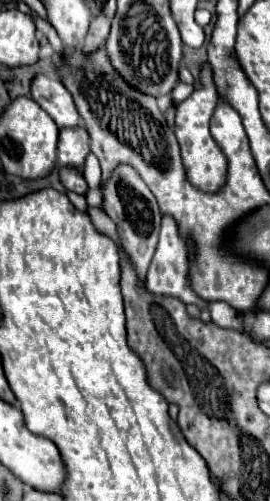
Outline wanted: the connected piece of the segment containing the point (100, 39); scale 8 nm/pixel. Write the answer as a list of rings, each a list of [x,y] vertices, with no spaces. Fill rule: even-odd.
[[[96,17],[92,23],[90,23],[90,31],[86,35],[86,43],[82,47],[82,51],[88,55],[88,53],[94,53],[98,51],[106,39],[108,39],[108,33],[110,33],[110,21],[106,17]]]

